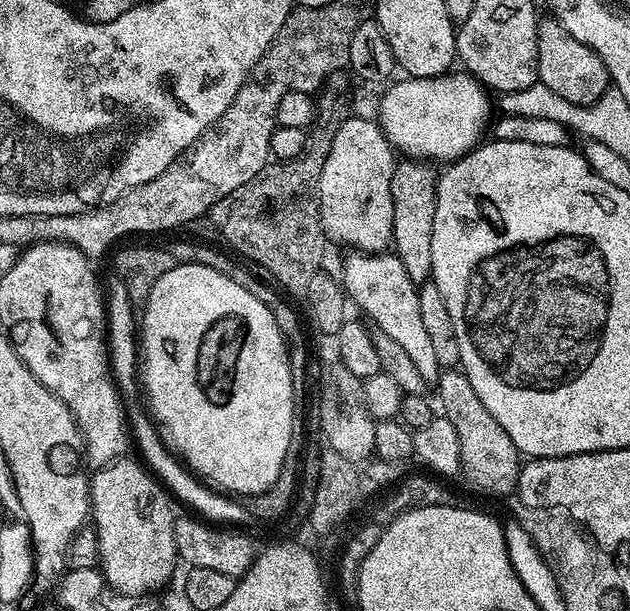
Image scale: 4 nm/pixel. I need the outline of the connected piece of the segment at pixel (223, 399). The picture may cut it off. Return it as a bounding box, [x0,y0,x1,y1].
[140,263,293,496]

